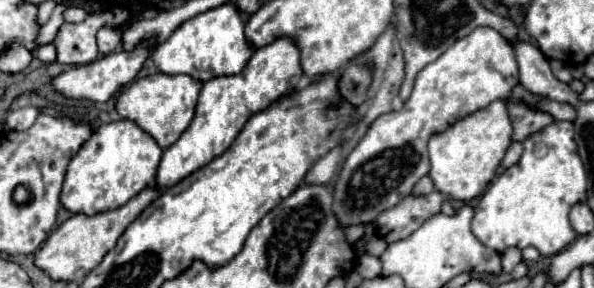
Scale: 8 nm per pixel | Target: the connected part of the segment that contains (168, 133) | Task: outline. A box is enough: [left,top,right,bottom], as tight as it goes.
[115,73,203,149]

